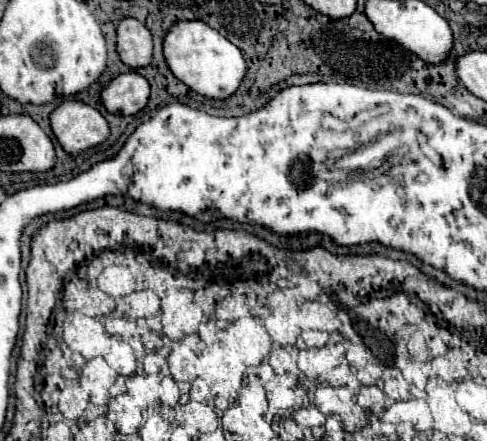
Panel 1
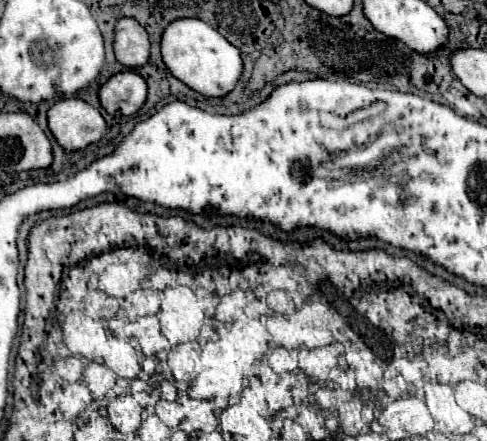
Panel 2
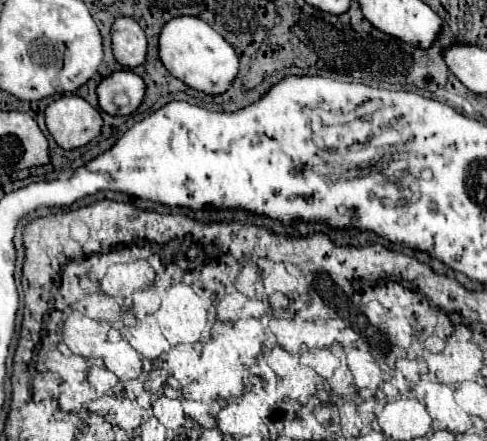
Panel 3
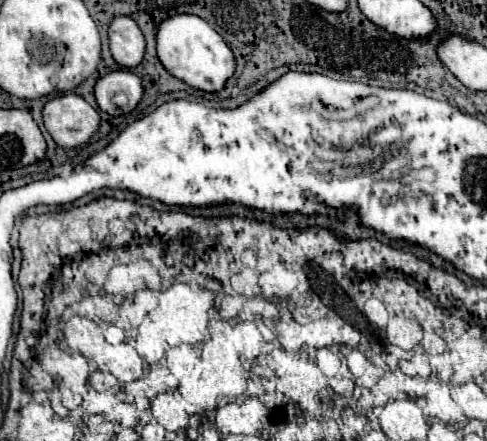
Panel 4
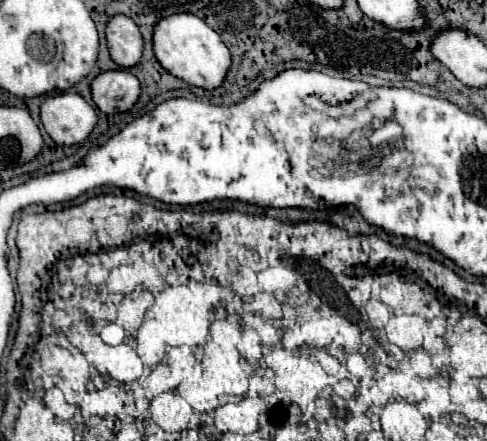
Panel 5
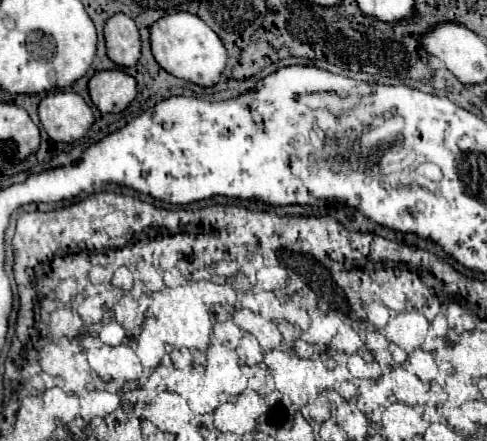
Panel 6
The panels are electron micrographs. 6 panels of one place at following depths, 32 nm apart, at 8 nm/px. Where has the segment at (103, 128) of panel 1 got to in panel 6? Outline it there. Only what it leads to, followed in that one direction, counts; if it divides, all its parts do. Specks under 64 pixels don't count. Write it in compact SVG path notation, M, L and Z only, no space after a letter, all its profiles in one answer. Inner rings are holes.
M50 92L38 104L40 124L54 142L80 140L94 122L92 108L76 92Z

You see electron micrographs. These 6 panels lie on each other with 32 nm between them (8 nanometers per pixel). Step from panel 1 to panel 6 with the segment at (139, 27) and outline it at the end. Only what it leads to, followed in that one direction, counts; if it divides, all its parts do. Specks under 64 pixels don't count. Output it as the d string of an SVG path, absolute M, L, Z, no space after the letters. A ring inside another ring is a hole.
M116 14L104 24L108 58L122 68L134 66L140 58L140 34L130 16Z

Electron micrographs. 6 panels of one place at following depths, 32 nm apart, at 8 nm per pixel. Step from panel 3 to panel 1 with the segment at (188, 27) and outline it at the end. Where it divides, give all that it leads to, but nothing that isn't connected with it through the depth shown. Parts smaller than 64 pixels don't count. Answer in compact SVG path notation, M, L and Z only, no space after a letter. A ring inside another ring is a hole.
M202 20L176 22L164 36L162 52L172 74L178 80L182 80L188 88L206 98L218 98L218 100L228 98L230 94L236 92L246 72L246 62L242 58L242 52Z

